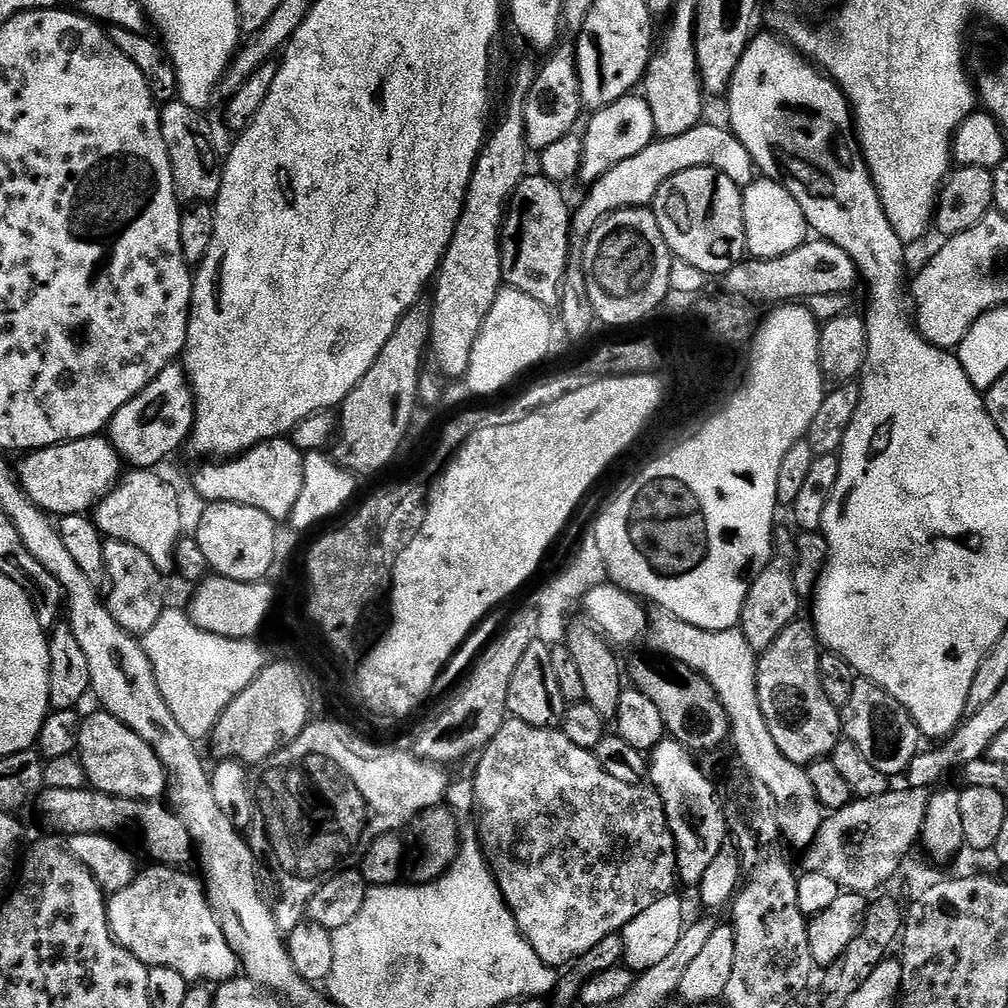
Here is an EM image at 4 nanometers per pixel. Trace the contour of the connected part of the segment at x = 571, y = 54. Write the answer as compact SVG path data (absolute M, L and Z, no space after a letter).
M568 42L557 43L552 49L550 58L539 65L534 86L530 94L524 97L524 117L526 118L526 138L528 147L541 150L558 142L560 138L575 133L576 123L580 120L582 105L580 103L580 79L576 69L576 45Z

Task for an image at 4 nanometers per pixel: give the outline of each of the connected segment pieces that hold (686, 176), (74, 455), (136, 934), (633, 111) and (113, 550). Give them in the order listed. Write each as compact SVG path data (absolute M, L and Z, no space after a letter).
M713 168L674 174L658 190L654 211L673 257L697 267L708 278L723 277L745 259L744 193L726 174Z
M103 435L87 436L85 440L70 440L66 444L56 444L53 448L37 448L36 451L27 453L21 460L24 461L18 464L18 475L22 490L41 510L56 518L91 513L105 496L112 493L112 489L122 479L122 471L120 472L122 457L111 439Z
M163 866L148 867L152 868L145 872L143 869L130 886L107 897L108 925L112 937L149 968L178 970L178 974L182 974L182 978L186 978L189 985L196 986L203 982L205 985L215 986L224 980L231 980L237 975L238 961L234 950L230 950L230 942L226 942L226 934L222 934L222 926L218 926L218 918L214 918L201 881L187 876L187 871L184 870Z
M629 94L618 98L605 108L595 109L588 120L588 129L582 132L584 153L582 154L579 179L591 186L600 176L606 174L618 162L626 162L626 158L634 158L638 150L646 150L652 141L657 139L654 130L654 114L650 114L650 106L643 95Z
M105 539L104 553L106 554L106 573L107 583L112 583L112 589L109 590L108 596L106 592L106 603L110 614L118 622L118 626L122 626L133 636L141 638L148 631L153 630L155 623L158 622L159 616L166 607L164 601L164 580L165 577L154 566L154 562L146 554L142 554L142 550L138 550L138 546L132 546L130 542L122 542L121 540Z

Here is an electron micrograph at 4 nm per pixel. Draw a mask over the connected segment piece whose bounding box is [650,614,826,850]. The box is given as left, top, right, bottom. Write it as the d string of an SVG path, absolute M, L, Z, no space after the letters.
M660 614L650 624L650 637L657 653L667 659L690 666L698 674L702 674L714 686L718 698L728 715L732 727L730 736L736 740L736 752L740 755L743 771L754 774L774 794L774 806L780 827L780 835L789 845L807 850L814 842L818 830L822 826L826 809L819 801L818 794L810 778L807 767L790 762L770 735L770 726L766 726L766 718L762 718L762 706L758 702L758 686L756 685L756 661L758 653L750 646L739 627L730 630L702 630L698 626L690 626L671 614Z

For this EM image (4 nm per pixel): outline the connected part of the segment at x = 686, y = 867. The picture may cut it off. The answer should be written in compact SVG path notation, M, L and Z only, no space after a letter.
M665 738L650 753L650 784L660 795L664 813L676 843L676 870L681 881L699 886L706 869L720 851L726 848L725 809L716 797L716 788L696 765L697 757L684 745Z

